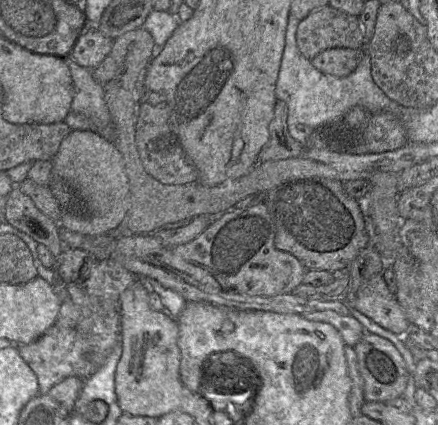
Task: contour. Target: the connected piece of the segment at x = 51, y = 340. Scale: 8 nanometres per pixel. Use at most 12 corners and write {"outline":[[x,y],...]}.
{"outline":[[54,324],[18,345],[45,395],[95,374],[120,333]]}

